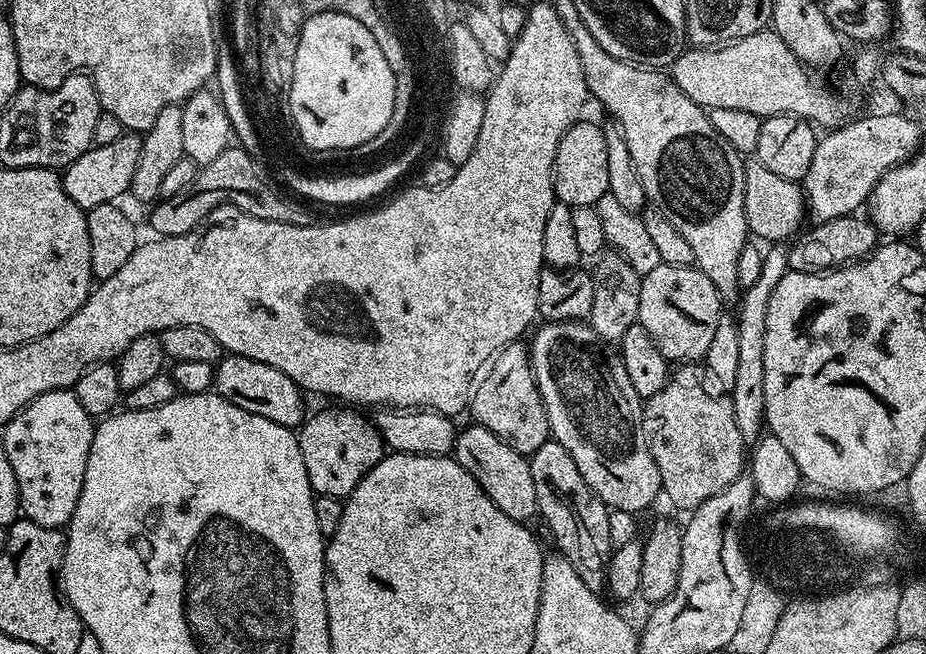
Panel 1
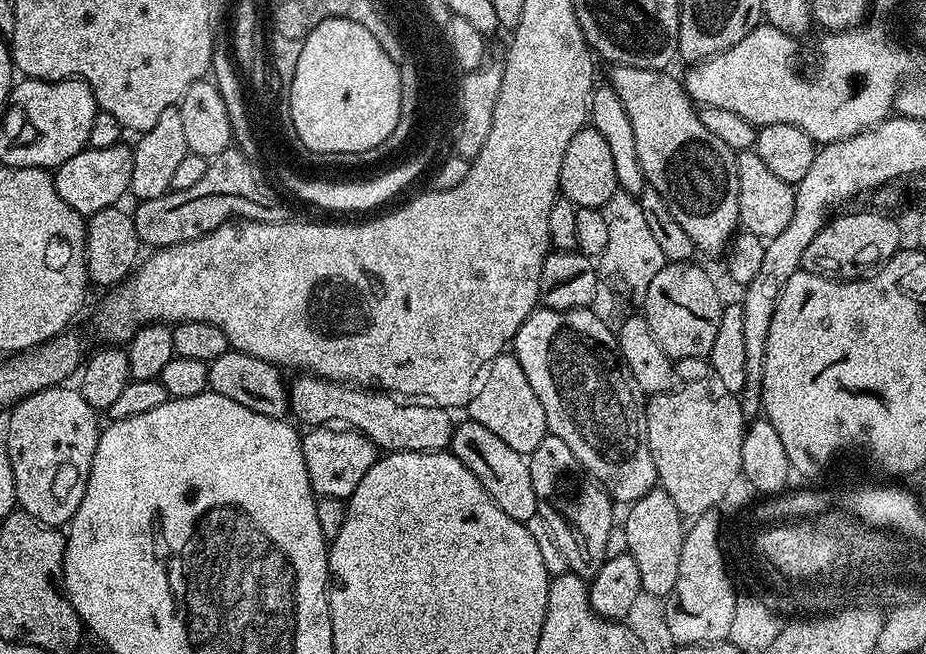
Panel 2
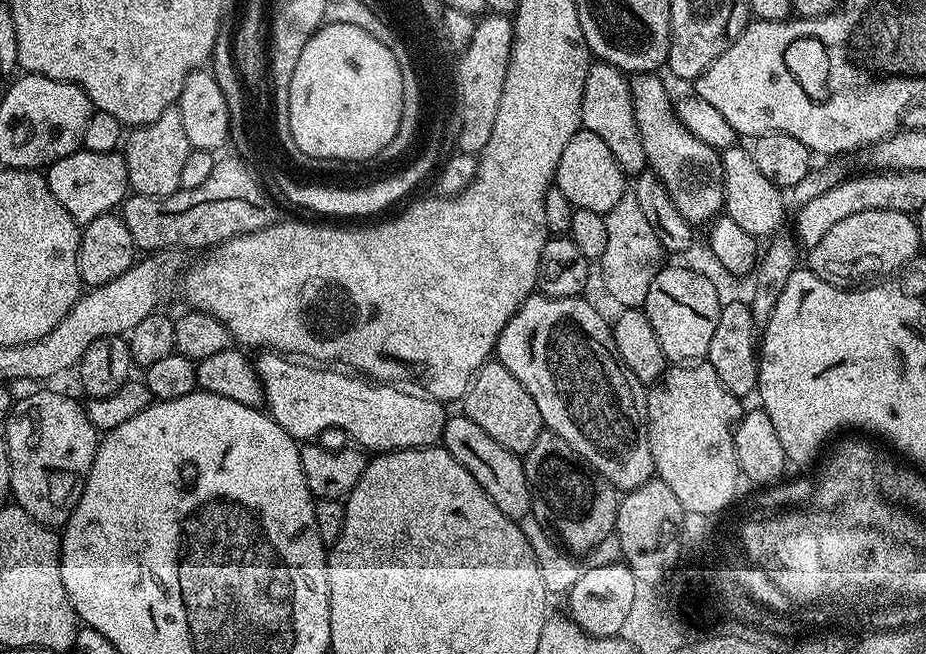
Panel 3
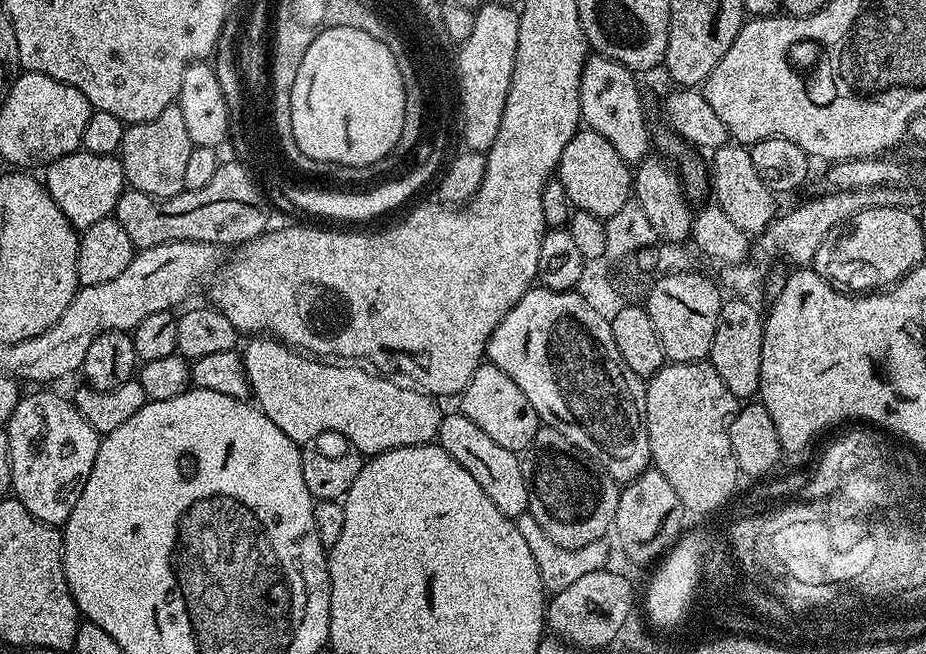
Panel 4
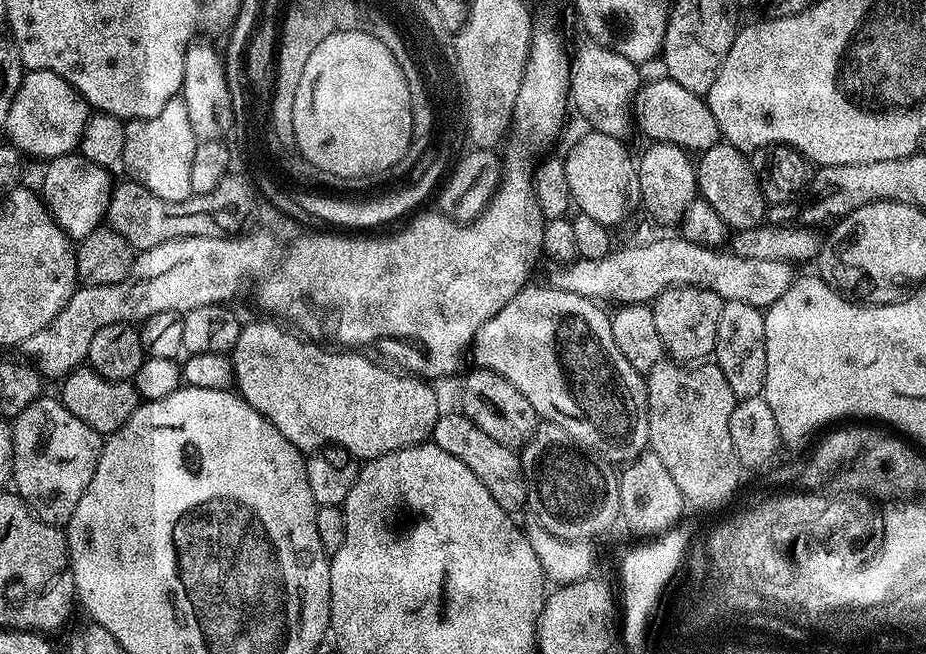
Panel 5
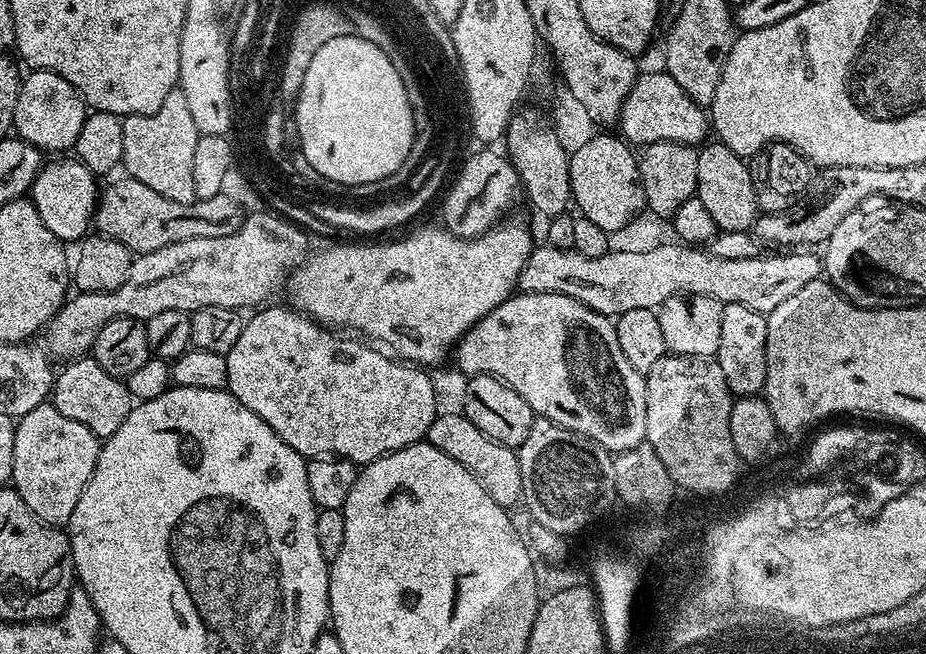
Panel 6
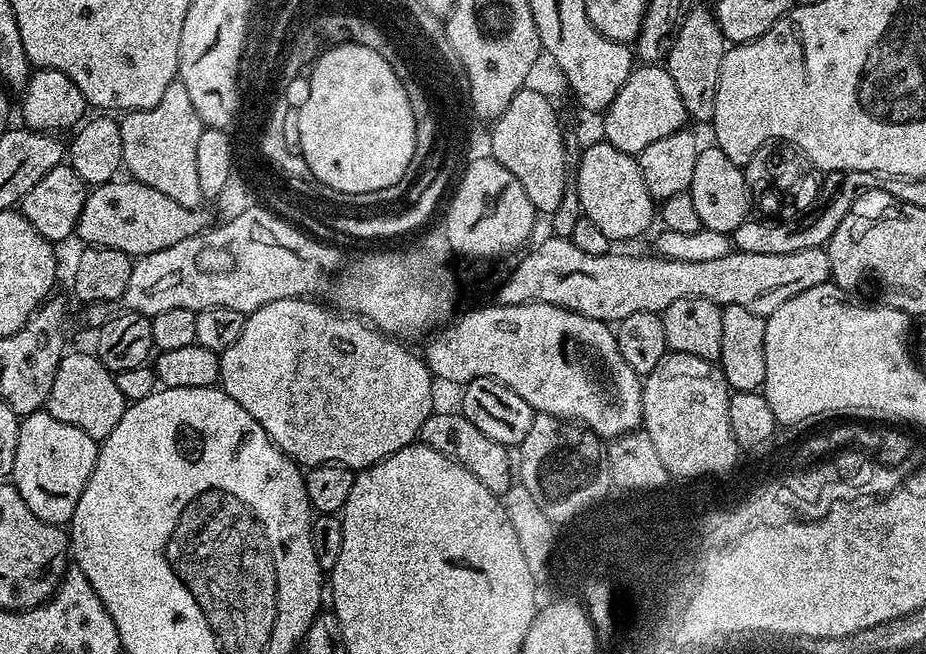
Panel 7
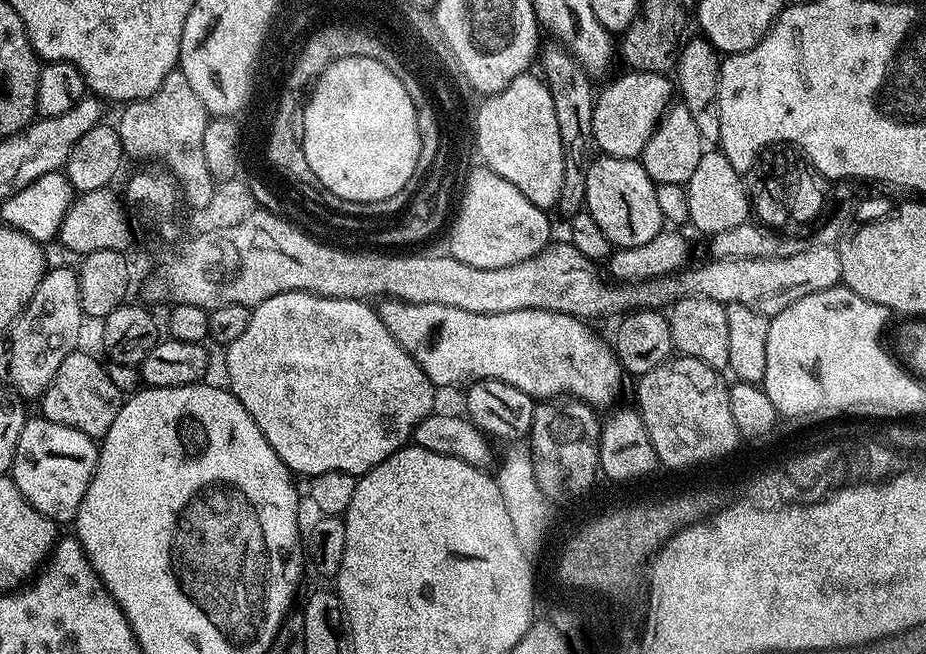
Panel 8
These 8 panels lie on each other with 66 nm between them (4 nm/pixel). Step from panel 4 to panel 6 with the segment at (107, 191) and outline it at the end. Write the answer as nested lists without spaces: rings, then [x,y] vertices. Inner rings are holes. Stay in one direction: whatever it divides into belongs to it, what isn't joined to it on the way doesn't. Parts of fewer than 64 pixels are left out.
[[[52,158],[52,160],[41,167],[40,172],[36,176],[36,181],[32,183],[30,189],[30,199],[32,204],[38,210],[38,214],[42,214],[42,222],[46,222],[50,232],[57,236],[58,239],[65,242],[79,242],[89,235],[90,229],[94,224],[96,215],[96,201],[98,199],[98,177],[96,173],[90,171],[86,165],[75,158]]]

